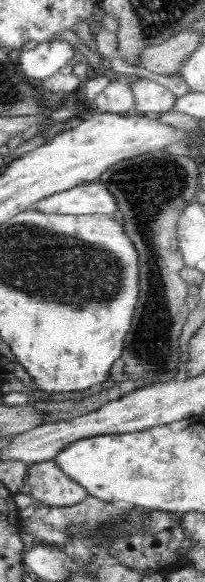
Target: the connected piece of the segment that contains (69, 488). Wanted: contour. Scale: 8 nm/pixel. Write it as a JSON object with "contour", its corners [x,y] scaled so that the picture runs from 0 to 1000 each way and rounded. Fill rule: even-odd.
{"contour":[[[268,790],[156,796],[127,828],[141,851],[239,869],[356,869],[434,851]]]}

